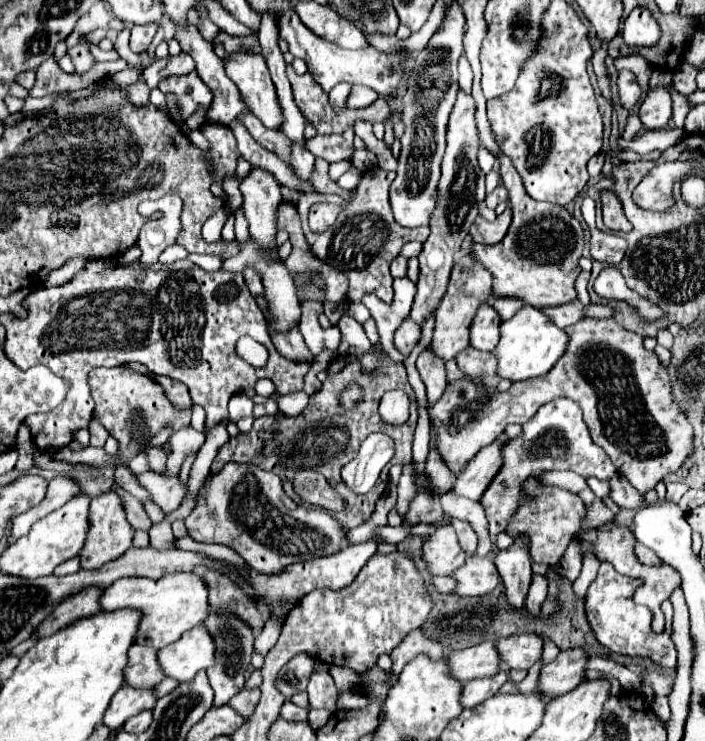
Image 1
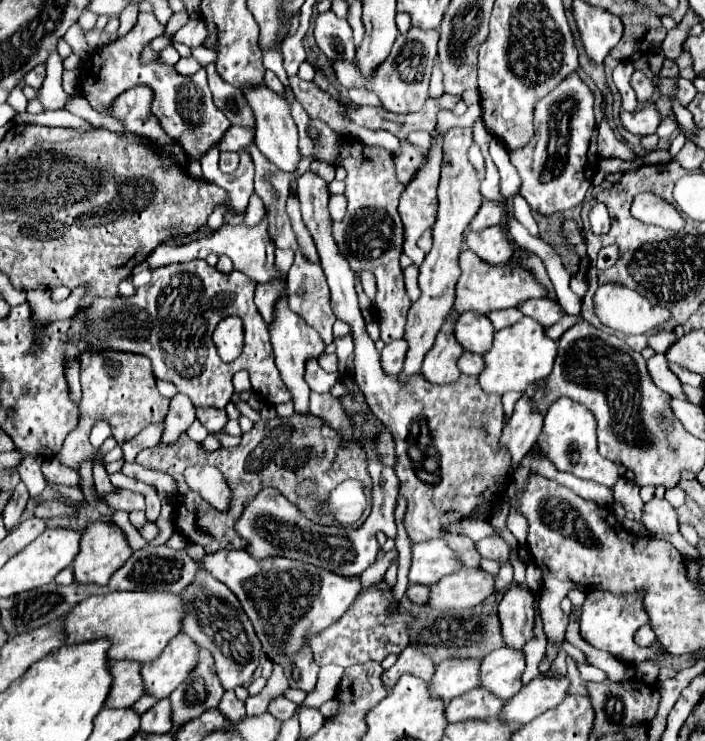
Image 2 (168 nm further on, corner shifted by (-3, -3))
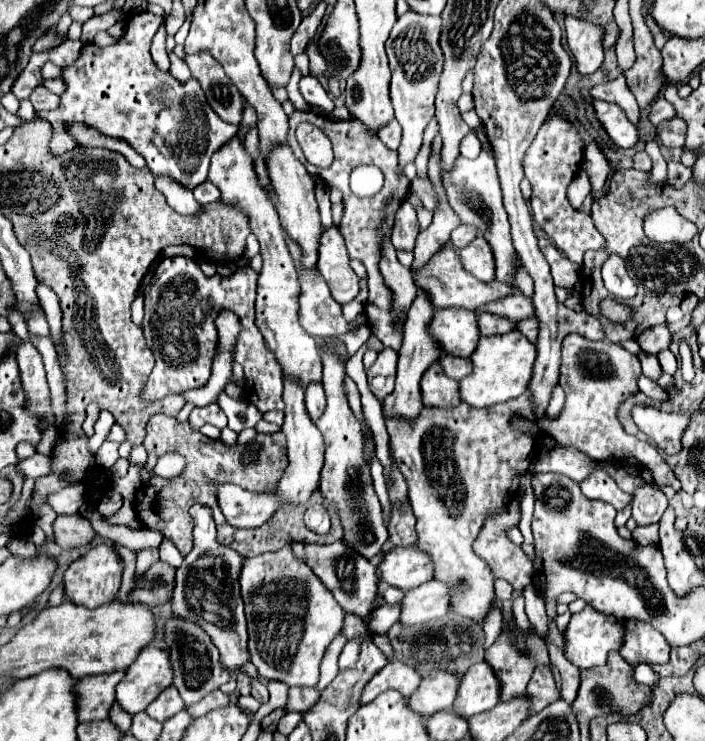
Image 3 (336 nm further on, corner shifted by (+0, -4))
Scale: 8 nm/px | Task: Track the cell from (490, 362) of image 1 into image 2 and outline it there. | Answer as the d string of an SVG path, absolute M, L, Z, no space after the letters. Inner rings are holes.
M464 351L462 357L460 357L460 361L458 361L458 367L460 367L460 371L466 373L466 375L478 375L478 373L484 369L484 359L482 359L482 355L478 355L478 353L468 353L468 351Z

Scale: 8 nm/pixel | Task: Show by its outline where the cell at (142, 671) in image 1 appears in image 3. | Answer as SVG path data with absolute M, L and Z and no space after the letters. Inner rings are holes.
M123 670L99 676L87 676L77 682L77 720L93 722L109 716L111 704L115 702L115 686L125 676Z

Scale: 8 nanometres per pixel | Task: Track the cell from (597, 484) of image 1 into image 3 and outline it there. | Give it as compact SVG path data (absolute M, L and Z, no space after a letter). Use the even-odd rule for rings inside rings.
M659 524L647 526L647 528L637 528L633 532L633 538L642 546L655 545L659 542Z

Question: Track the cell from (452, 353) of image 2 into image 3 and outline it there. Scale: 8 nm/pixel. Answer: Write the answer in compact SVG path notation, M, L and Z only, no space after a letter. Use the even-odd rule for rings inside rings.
M437 362L423 374L421 392L423 406L427 408L453 408L459 402L457 382L447 378Z

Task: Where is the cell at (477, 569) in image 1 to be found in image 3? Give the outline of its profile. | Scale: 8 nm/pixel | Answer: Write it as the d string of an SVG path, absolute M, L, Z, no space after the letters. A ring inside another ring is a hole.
M429 580L413 590L409 590L401 604L399 622L405 626L425 624L429 620L443 618L449 614L449 592L447 584L439 580Z

